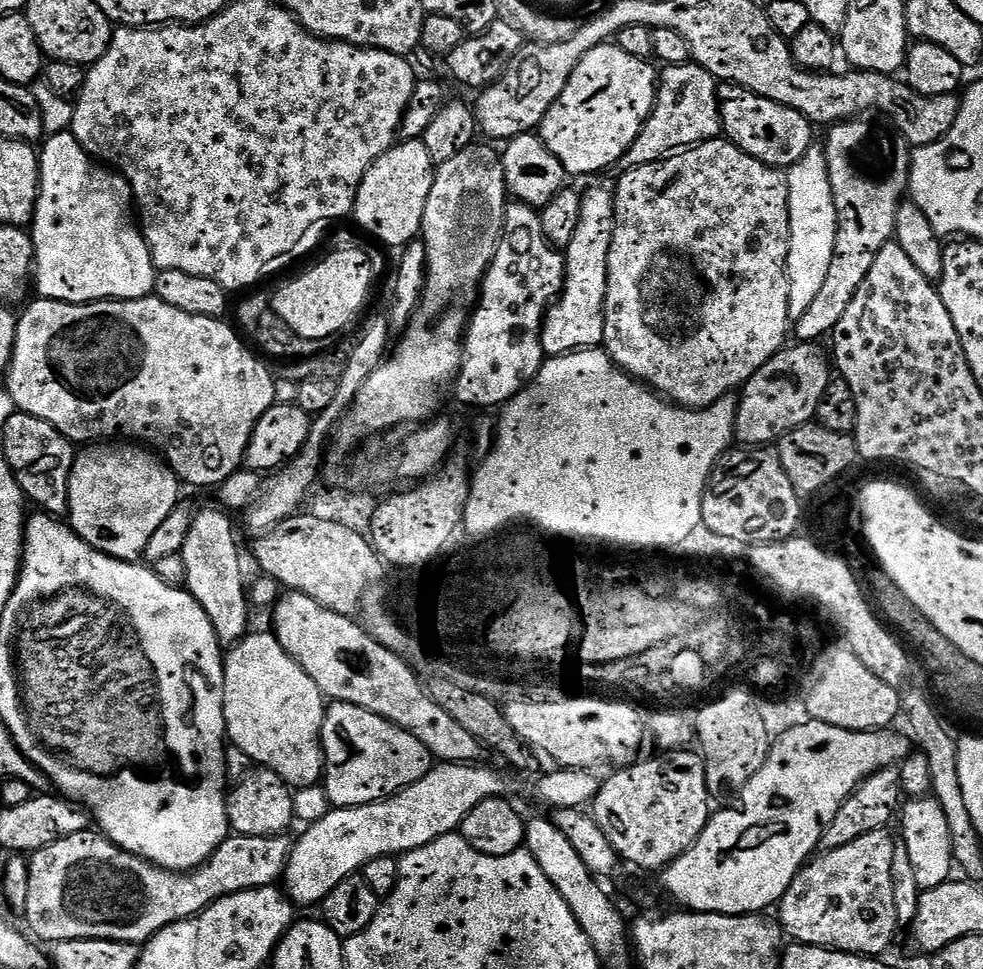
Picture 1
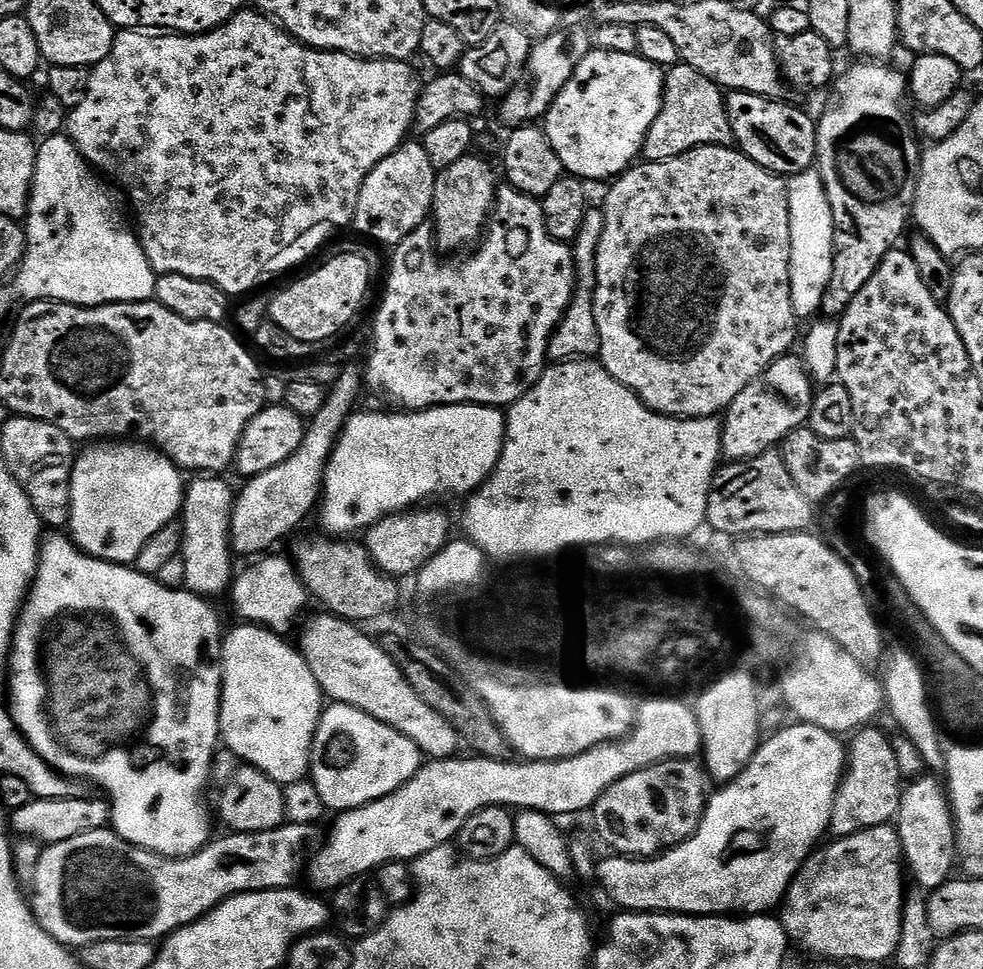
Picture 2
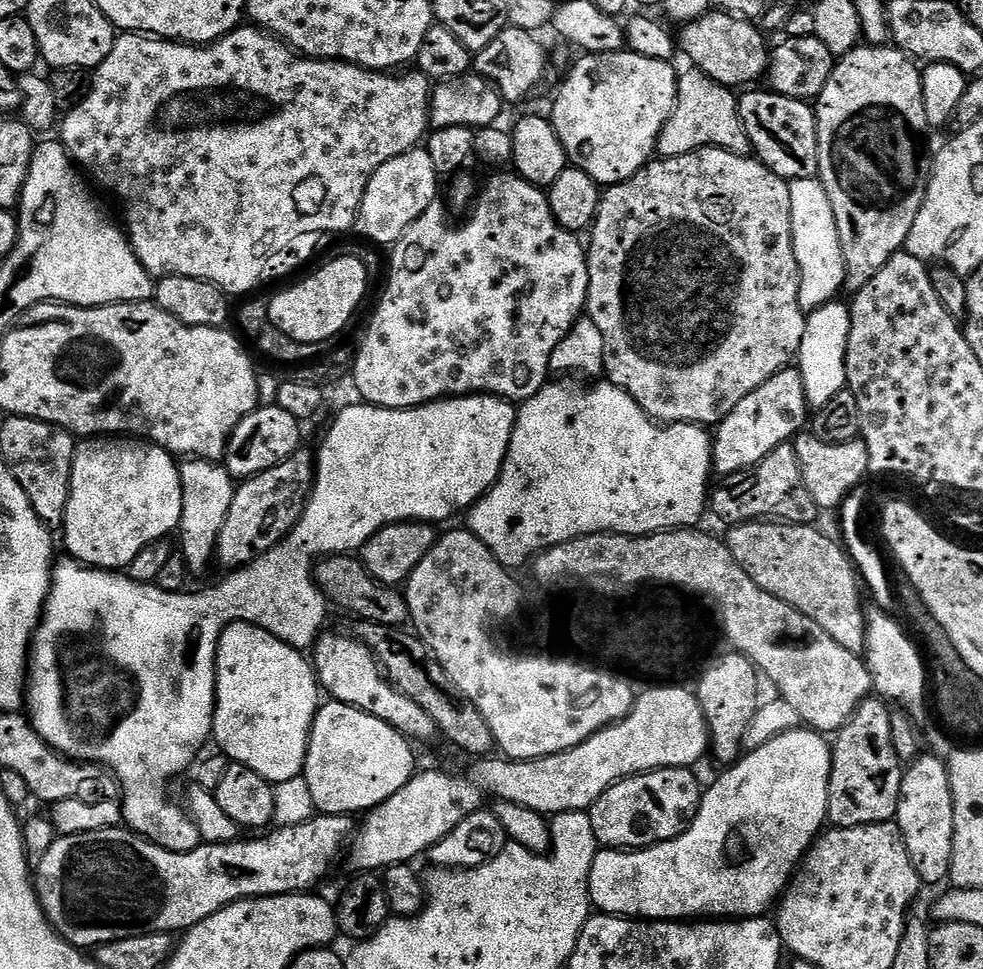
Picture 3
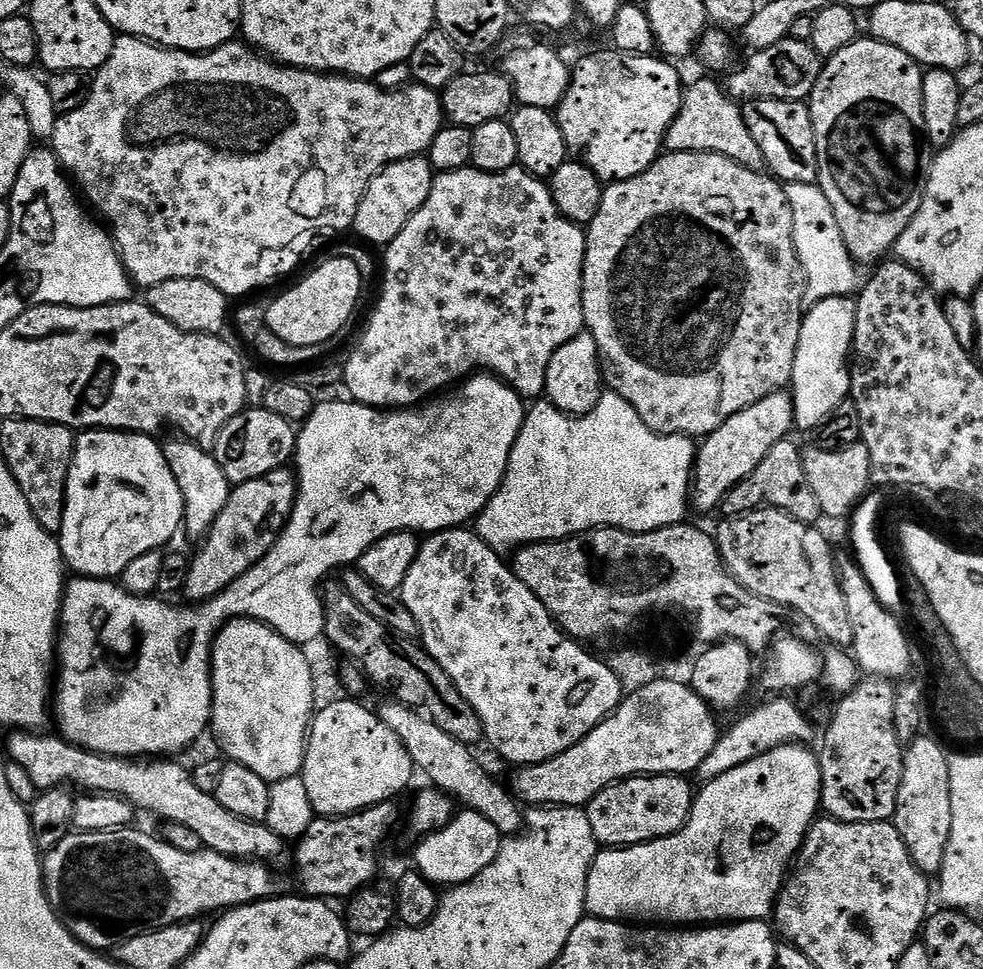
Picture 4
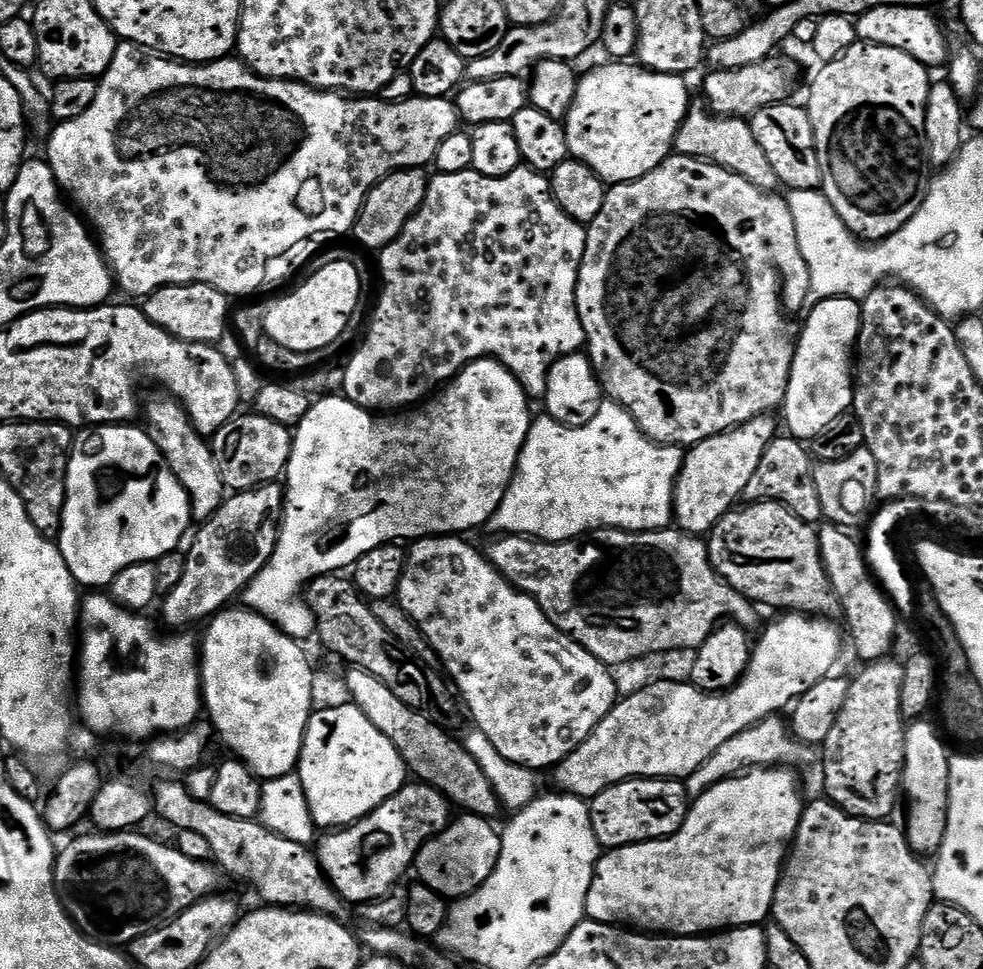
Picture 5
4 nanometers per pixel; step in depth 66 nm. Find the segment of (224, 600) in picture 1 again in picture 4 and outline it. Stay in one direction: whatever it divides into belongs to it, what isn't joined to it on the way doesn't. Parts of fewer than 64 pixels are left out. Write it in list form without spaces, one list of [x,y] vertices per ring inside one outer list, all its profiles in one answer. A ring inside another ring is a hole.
[[[175,438],[176,440],[163,441],[164,457],[174,474],[174,482],[182,490],[184,499],[183,531],[192,536],[203,538],[207,536],[214,518],[222,514],[222,506],[230,498],[233,485],[229,484],[226,474],[222,474],[222,466],[218,466],[215,455],[207,448],[199,448],[190,440]]]

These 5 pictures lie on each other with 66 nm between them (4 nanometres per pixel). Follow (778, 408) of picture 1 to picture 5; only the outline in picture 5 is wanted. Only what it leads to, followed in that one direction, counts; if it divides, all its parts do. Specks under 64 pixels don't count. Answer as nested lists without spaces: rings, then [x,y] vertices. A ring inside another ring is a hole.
[[[772,414],[750,418],[750,422],[740,424],[737,428],[731,428],[722,434],[714,434],[702,442],[691,445],[685,451],[682,470],[676,479],[676,489],[672,499],[672,515],[675,527],[679,531],[690,532],[694,536],[703,537],[705,534],[711,533],[712,527],[725,514],[737,507],[750,478],[754,478],[754,470],[758,470],[758,462],[762,462],[762,454],[766,454],[766,446],[770,446],[770,442],[775,440],[778,435],[776,424],[778,428],[777,417]]]

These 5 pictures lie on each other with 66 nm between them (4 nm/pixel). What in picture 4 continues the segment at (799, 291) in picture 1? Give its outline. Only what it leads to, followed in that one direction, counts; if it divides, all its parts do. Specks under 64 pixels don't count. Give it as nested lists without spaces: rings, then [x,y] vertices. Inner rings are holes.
[[[791,184],[785,187],[784,193],[794,214],[794,246],[804,271],[805,305],[811,306],[835,296],[851,297],[861,287],[861,269],[842,242],[826,194],[816,184]]]

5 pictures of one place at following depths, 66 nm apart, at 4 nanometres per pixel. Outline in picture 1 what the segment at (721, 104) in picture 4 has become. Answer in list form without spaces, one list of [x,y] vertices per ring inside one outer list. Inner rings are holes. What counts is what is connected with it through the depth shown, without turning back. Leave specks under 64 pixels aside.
[[[695,62],[670,64],[663,71],[658,76],[656,105],[648,115],[638,138],[634,138],[630,150],[626,150],[620,159],[618,168],[621,173],[653,164],[665,156],[694,148],[697,144],[704,144],[721,135],[718,82],[713,76]]]

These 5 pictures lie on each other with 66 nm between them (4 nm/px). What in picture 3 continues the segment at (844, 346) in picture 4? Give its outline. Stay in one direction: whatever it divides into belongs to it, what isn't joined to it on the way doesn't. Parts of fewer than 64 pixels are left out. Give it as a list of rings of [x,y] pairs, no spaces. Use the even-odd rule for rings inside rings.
[[[840,303],[824,304],[806,316],[806,334],[802,334],[798,371],[802,378],[802,386],[806,390],[808,407],[812,410],[826,406],[826,402],[830,402],[834,394],[845,391],[848,383],[846,350],[850,338],[852,313],[847,303]]]

